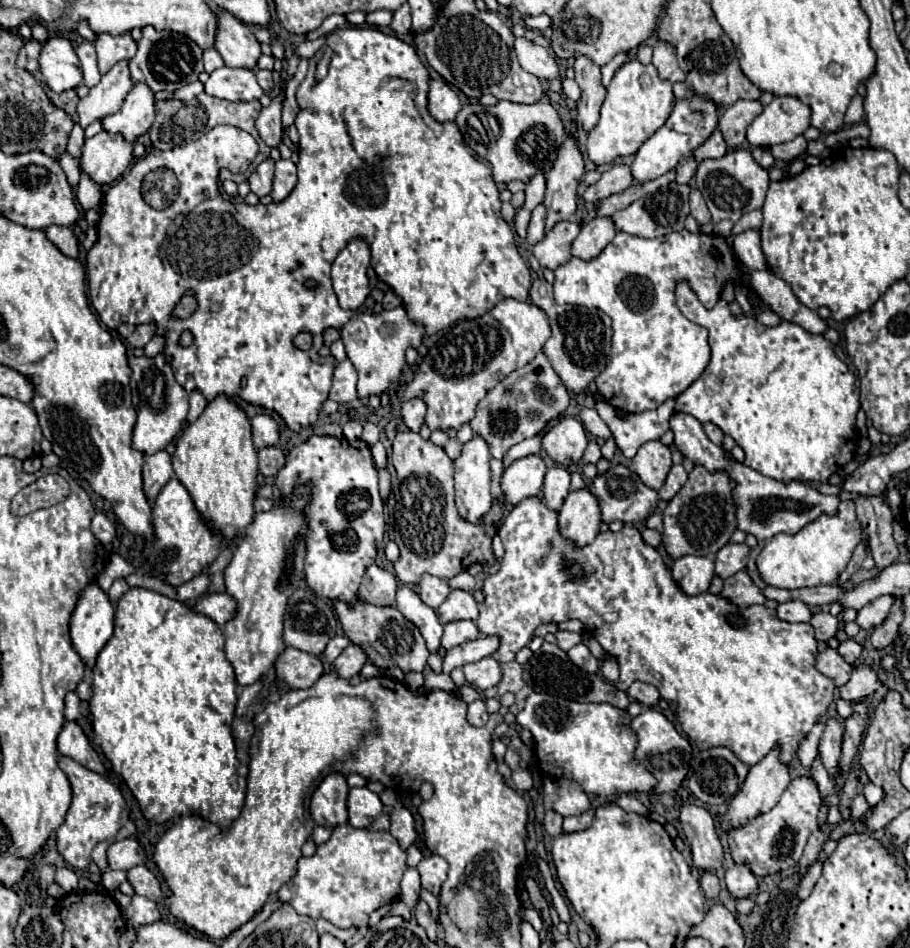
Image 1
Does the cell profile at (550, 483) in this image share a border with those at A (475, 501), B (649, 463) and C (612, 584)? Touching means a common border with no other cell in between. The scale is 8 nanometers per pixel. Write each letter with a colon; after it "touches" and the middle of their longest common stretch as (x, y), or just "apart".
A: apart
B: apart
C: touches (546, 504)

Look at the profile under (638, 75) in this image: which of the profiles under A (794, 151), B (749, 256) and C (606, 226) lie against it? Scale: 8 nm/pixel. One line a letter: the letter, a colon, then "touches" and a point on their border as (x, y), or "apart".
A: apart
B: apart
C: apart

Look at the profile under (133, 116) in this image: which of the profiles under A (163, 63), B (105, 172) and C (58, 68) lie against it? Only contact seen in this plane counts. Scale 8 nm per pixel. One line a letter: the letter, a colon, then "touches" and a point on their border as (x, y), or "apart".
A: touches (147, 84)
B: touches (118, 133)
C: apart

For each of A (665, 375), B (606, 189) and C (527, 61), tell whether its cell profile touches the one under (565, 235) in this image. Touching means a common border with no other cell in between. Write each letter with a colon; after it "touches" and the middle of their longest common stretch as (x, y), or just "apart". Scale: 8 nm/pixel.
A: touches (563, 264)
B: apart
C: apart

